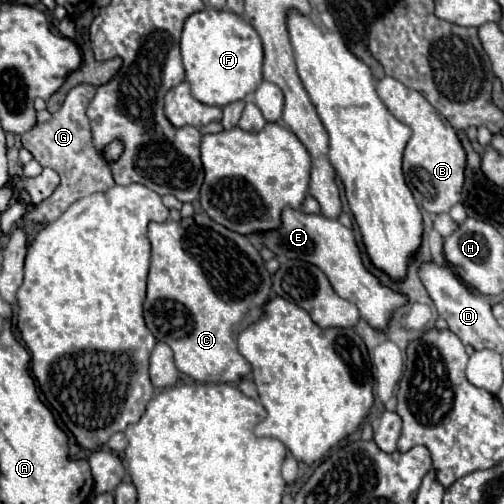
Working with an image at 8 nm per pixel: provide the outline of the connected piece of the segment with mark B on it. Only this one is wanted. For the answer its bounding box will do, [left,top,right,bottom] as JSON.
[376,76,466,214]

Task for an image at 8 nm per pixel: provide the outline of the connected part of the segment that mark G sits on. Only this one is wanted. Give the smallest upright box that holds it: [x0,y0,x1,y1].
[22,84,122,222]

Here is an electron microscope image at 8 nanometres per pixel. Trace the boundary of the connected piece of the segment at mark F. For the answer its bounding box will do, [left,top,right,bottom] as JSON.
[180,8,262,106]

